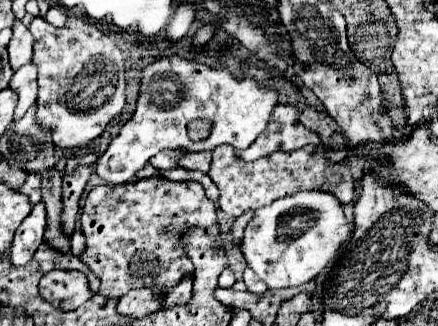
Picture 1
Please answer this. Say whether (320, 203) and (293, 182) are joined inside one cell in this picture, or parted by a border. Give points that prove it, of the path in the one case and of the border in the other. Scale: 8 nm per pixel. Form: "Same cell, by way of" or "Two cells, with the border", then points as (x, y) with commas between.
Two cells, with the border (254, 211), (263, 208), (263, 206), (271, 205), (281, 198), (291, 197), (299, 192), (311, 190), (331, 193), (336, 198), (336, 201), (344, 205)

